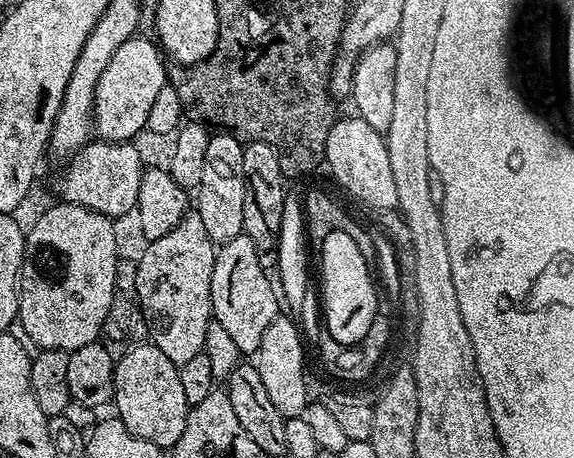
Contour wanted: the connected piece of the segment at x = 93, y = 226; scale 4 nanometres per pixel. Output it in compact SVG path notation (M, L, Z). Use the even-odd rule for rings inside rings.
M57 204L42 212L24 236L18 327L37 348L71 353L101 338L116 292L118 252L115 226L108 216L82 205Z

